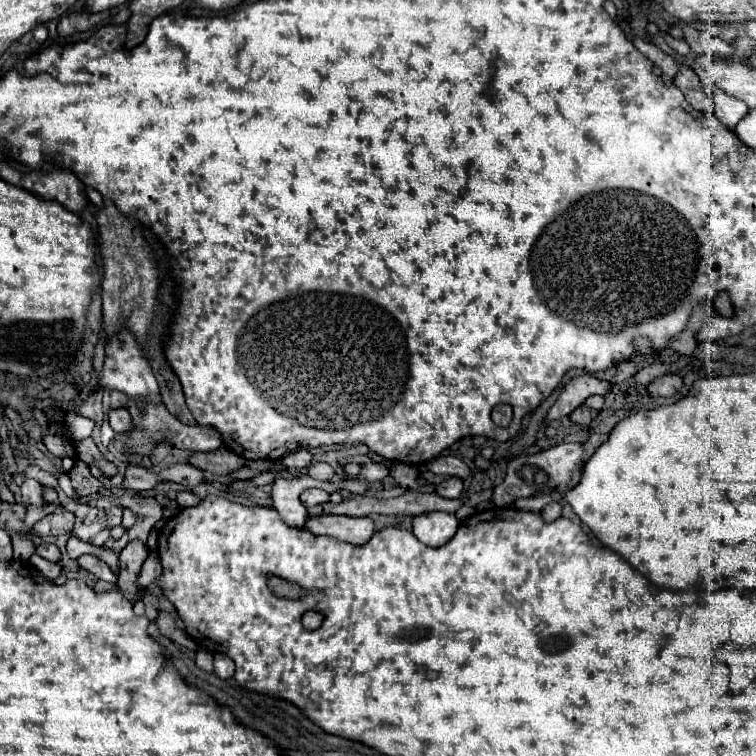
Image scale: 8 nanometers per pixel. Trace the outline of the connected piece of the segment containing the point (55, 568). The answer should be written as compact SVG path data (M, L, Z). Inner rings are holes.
M36 553L30 557L29 563L37 571L43 574L45 578L51 581L54 581L60 575L63 569L63 565L61 564L61 562L51 563L38 556Z

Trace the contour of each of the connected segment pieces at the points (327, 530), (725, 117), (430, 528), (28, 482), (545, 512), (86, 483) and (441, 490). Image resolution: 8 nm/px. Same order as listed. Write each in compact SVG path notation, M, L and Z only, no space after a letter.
M315 516L307 518L305 528L313 534L325 534L349 544L365 544L377 532L375 522L369 516L351 518L351 516Z
M717 88L713 92L713 104L715 104L715 116L727 126L727 128L735 128L737 122L747 114L747 104L733 98L733 96L727 96L721 88Z
M435 512L435 514L421 514L419 518L413 518L415 538L431 548L439 548L447 544L457 530L459 530L459 520L455 518L455 514Z
M25 478L25 482L21 484L21 498L23 498L23 506L29 508L43 508L47 502L43 498L43 486L33 480L33 478Z
M551 502L551 504L543 506L541 516L543 516L545 522L553 522L553 520L557 520L557 518L561 516L561 504L559 504L559 502Z
M77 460L75 466L69 470L69 478L71 478L71 484L73 484L77 496L81 496L81 498L105 490L103 482L99 482L99 480L89 472L89 466L87 466L85 462L81 462L81 460Z
M455 476L445 478L443 482L439 482L435 486L435 492L441 498L457 498L461 494L461 490L463 490L463 482L461 482L461 478L455 478Z

